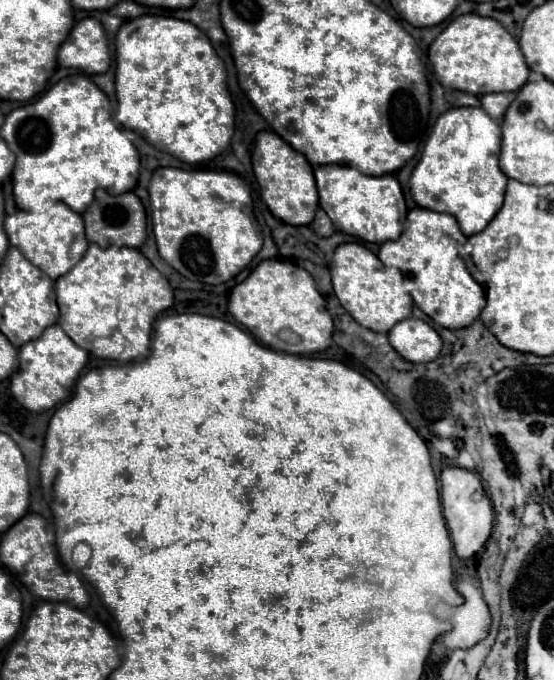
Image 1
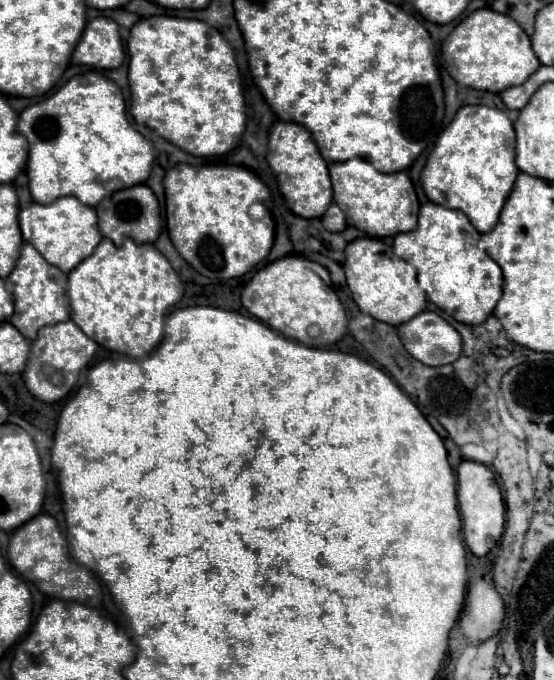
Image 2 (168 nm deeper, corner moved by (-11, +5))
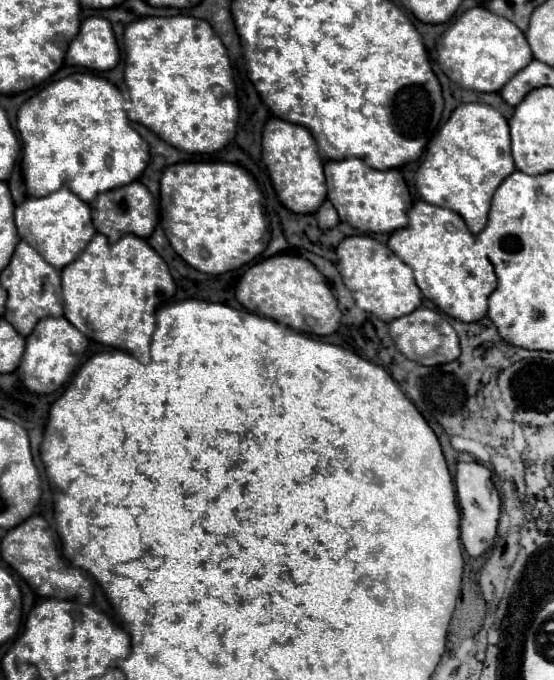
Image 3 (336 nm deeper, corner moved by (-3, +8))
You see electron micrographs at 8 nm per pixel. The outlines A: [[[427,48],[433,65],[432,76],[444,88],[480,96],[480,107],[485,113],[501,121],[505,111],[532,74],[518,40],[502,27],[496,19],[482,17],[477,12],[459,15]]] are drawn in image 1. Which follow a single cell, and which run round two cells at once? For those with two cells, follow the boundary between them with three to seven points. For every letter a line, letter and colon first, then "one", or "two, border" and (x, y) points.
A: two, border (515, 92), (492, 92), (479, 95)

